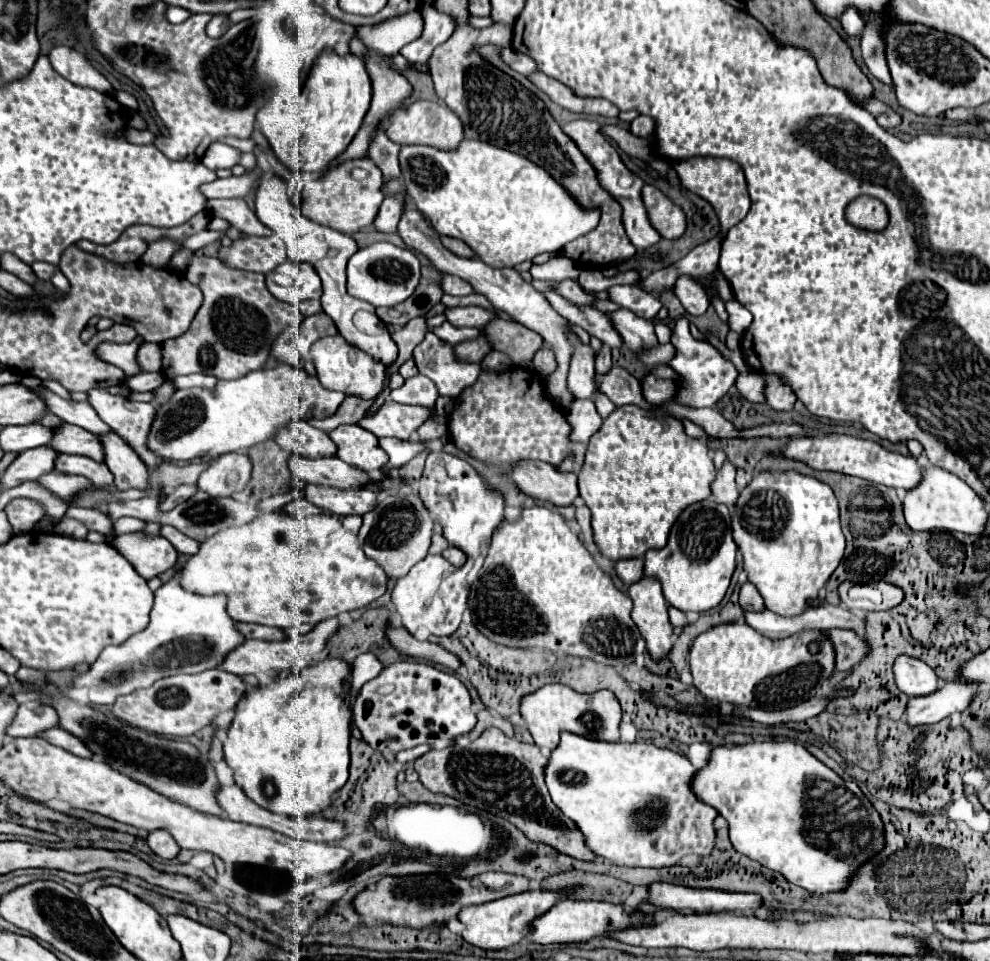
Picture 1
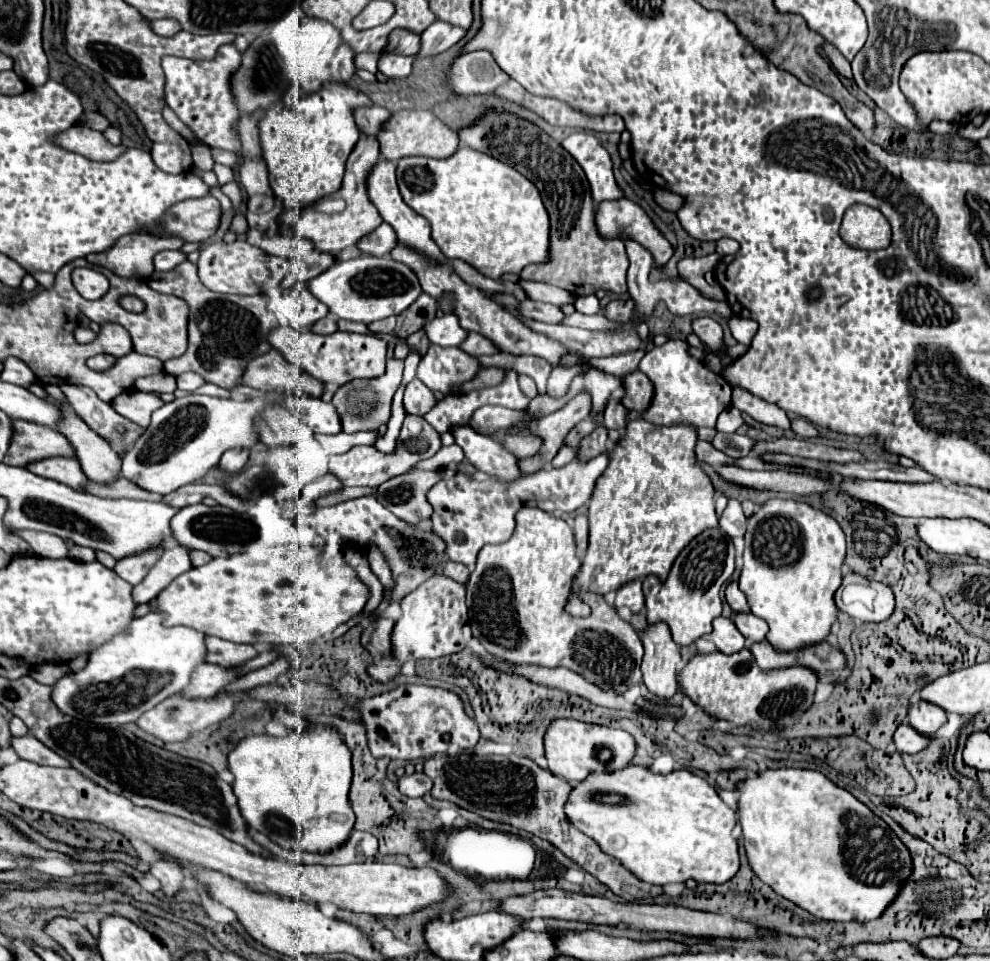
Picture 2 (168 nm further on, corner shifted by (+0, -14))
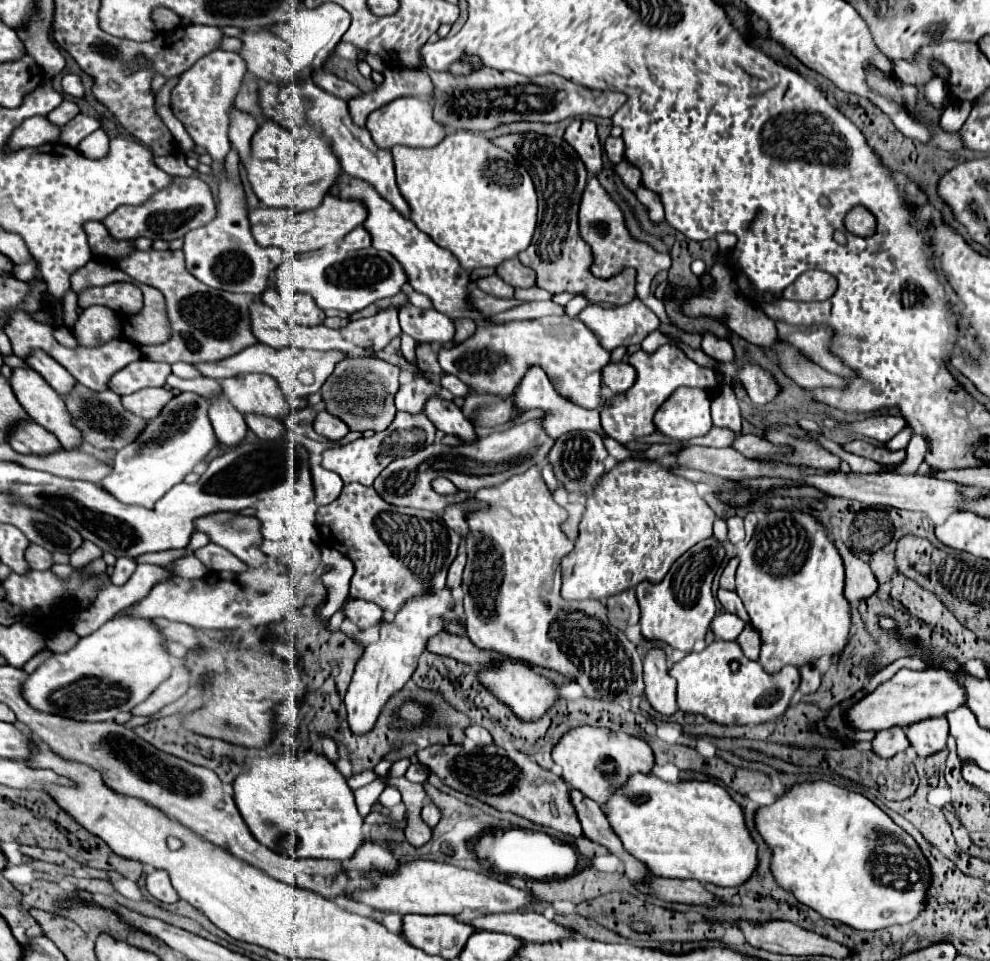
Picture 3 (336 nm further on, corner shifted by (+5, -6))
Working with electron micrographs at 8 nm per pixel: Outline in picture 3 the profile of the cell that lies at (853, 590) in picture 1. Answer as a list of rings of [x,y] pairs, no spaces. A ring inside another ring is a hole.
[[[835,541],[835,545],[845,563],[845,597],[849,601],[855,601],[873,595],[873,591],[877,591],[877,579],[869,565],[853,555],[843,541]]]

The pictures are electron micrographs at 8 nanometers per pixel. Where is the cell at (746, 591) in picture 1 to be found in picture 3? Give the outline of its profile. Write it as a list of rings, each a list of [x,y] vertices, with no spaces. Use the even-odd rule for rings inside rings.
[[[733,557],[733,559],[729,559],[729,563],[727,563],[727,567],[723,569],[723,573],[721,573],[721,587],[725,587],[725,589],[735,589],[735,571],[737,571],[737,565],[739,565],[739,559],[737,557]]]

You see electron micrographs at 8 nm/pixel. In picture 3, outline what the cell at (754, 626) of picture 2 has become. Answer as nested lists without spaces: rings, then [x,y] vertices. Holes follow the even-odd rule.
[[[719,589],[719,591],[717,591],[717,597],[719,597],[719,601],[721,601],[721,605],[725,607],[727,613],[733,613],[733,615],[741,617],[743,621],[749,621],[747,611],[745,611],[745,607],[743,607],[743,601],[741,601],[741,597],[739,597],[735,591]]]

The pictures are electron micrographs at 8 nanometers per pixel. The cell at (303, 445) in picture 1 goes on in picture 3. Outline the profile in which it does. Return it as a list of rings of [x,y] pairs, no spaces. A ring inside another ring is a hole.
[[[237,375],[229,379],[219,381],[223,387],[223,393],[229,397],[229,401],[245,415],[245,413],[259,413],[275,419],[285,419],[291,413],[291,407],[287,405],[285,393],[269,375]]]

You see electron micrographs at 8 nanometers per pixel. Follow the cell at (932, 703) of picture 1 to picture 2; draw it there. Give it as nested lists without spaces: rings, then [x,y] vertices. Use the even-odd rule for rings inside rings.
[[[902,723],[894,733],[894,743],[900,753],[918,753],[930,743],[930,737],[920,735],[918,731],[914,731],[914,727]]]

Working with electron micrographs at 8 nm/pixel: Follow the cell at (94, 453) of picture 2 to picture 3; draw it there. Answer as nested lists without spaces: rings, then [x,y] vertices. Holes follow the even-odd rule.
[[[17,367],[17,369],[13,369],[9,383],[11,383],[11,389],[13,389],[17,401],[21,403],[21,407],[27,411],[27,415],[35,423],[39,423],[41,427],[45,427],[47,431],[51,431],[65,449],[77,449],[77,447],[81,447],[81,443],[83,443],[81,431],[77,431],[77,427],[73,427],[73,423],[69,421],[69,413],[65,411],[63,397],[57,395],[57,391],[53,391],[33,369],[29,369],[29,367]]]

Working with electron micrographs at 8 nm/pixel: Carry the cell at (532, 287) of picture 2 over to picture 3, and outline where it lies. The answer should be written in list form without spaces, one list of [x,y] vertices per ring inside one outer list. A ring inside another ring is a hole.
[[[509,259],[505,263],[501,263],[497,269],[497,275],[501,275],[501,279],[513,287],[533,287],[535,285],[535,271],[531,271],[529,267],[525,267],[519,259]]]

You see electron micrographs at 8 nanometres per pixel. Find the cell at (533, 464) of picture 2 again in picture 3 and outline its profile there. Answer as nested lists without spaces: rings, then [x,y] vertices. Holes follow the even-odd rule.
[[[533,419],[527,423],[521,423],[509,431],[503,433],[491,433],[485,439],[477,439],[475,443],[461,443],[455,447],[433,443],[411,457],[395,459],[389,467],[381,471],[381,475],[375,479],[375,491],[389,499],[393,505],[405,505],[413,509],[425,509],[439,513],[451,503],[463,503],[475,495],[481,487],[493,487],[497,483],[503,483],[503,479],[509,479],[517,473],[525,473],[531,465],[539,465],[547,453],[549,447],[553,447],[553,439],[545,435],[541,429],[541,421]],[[447,477],[455,487],[455,495],[439,495],[433,489],[433,479]]]

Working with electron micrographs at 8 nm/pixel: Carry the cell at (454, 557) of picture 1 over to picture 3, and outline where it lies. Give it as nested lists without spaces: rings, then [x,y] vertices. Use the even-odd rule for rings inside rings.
[[[465,549],[459,551],[457,559],[453,561],[453,565],[449,567],[449,575],[447,575],[447,587],[459,587],[461,585],[461,577],[463,577],[463,567],[465,567]]]

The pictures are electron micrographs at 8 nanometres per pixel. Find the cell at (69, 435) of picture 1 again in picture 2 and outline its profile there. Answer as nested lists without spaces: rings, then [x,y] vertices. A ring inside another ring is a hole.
[[[14,421],[14,435],[4,463],[16,467],[28,467],[34,461],[42,461],[50,457],[76,459],[76,453],[72,443],[58,431],[48,427],[38,427],[36,423]]]

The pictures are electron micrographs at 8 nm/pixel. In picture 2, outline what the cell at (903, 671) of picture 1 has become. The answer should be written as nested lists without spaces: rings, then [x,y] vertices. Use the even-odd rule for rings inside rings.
[[[916,701],[908,707],[908,723],[922,735],[934,737],[944,721],[946,711],[942,711],[942,707],[936,707],[930,701]]]

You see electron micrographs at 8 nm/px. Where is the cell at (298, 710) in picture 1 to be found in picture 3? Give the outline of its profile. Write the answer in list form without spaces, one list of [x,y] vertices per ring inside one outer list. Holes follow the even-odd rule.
[[[315,751],[249,759],[243,775],[233,781],[233,799],[251,835],[267,849],[291,859],[345,861],[367,839],[345,777]]]

